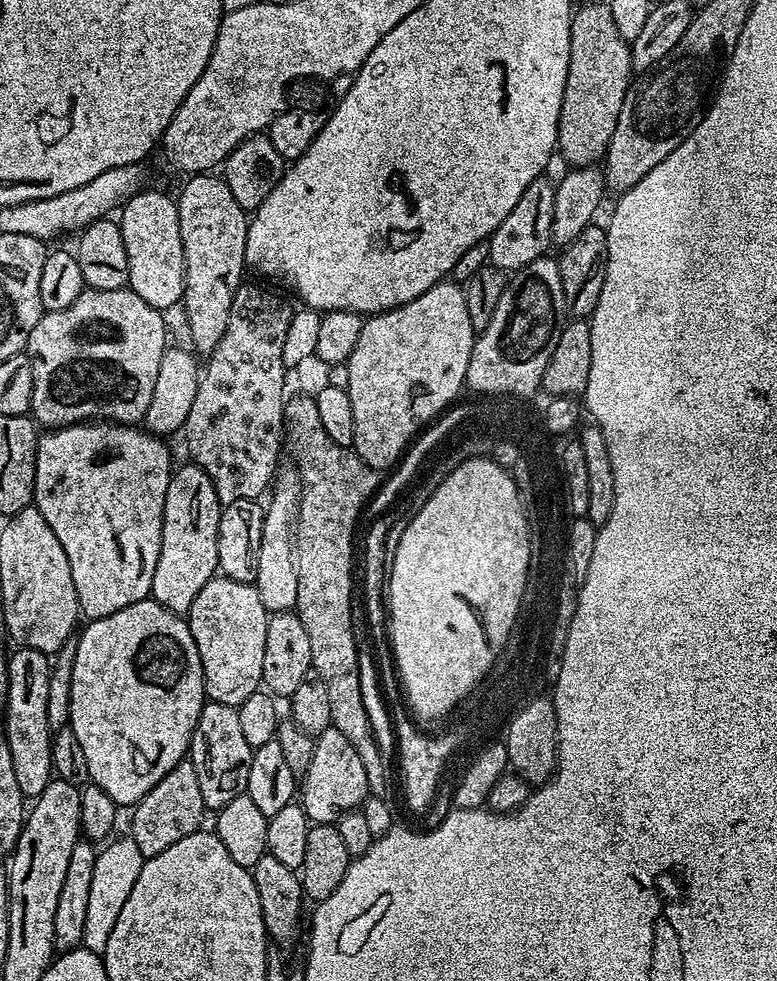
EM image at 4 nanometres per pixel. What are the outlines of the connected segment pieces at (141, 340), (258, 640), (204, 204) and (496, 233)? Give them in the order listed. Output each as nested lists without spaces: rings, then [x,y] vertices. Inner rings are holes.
[[[129,287],[97,292],[85,290],[66,310],[45,312],[38,326],[30,330],[26,354],[34,370],[32,419],[48,430],[85,422],[139,425],[150,406],[165,347],[161,309],[142,302]]]
[[[219,574],[206,582],[198,598],[190,602],[186,619],[190,634],[194,634],[194,646],[198,646],[198,658],[202,658],[204,694],[208,700],[239,708],[250,694],[261,691],[269,615],[255,584],[234,582],[234,578]]]
[[[195,173],[176,196],[179,208],[179,229],[182,235],[183,257],[186,258],[186,282],[184,283],[183,308],[189,322],[188,338],[192,340],[193,349],[206,356],[218,344],[225,333],[230,306],[233,305],[234,294],[243,283],[243,272],[246,272],[245,250],[249,217],[247,211],[239,206],[234,194],[224,182],[223,177],[213,173]]]
[[[541,178],[530,182],[526,190],[522,193],[522,198],[518,198],[514,210],[506,214],[502,221],[502,226],[494,230],[488,237],[488,264],[493,268],[500,268],[506,274],[517,272],[519,268],[530,266],[539,256],[545,255],[553,247],[551,230],[554,219],[554,198],[556,184]]]

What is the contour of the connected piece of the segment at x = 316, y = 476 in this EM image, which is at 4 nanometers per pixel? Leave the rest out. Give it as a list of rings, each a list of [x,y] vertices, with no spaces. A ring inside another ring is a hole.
[[[315,395],[287,397],[284,405],[286,425],[286,448],[292,451],[291,463],[300,475],[300,509],[295,526],[296,565],[298,566],[298,602],[294,609],[300,617],[306,634],[310,637],[310,654],[315,675],[326,682],[326,691],[330,698],[330,718],[332,727],[342,730],[342,735],[350,741],[350,746],[358,750],[362,766],[366,766],[366,778],[369,789],[380,794],[388,784],[384,773],[386,762],[378,754],[374,730],[370,726],[370,714],[366,714],[366,702],[362,702],[362,678],[358,666],[358,654],[361,649],[356,645],[356,632],[352,629],[352,539],[356,536],[356,523],[361,523],[364,505],[368,503],[376,489],[382,483],[377,469],[362,462],[360,455],[352,448],[343,448],[326,434],[318,415]]]

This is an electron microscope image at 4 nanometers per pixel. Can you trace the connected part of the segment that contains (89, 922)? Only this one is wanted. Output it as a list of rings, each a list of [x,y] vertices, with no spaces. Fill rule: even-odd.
[[[124,834],[121,840],[116,839],[109,839],[96,853],[94,879],[86,906],[86,928],[82,944],[91,952],[101,954],[106,950],[106,942],[114,930],[114,922],[118,922],[118,913],[122,906],[126,906],[126,898],[130,898],[130,890],[134,887],[134,881],[138,878],[146,859],[142,850],[138,850],[138,842],[134,842],[131,835]]]

